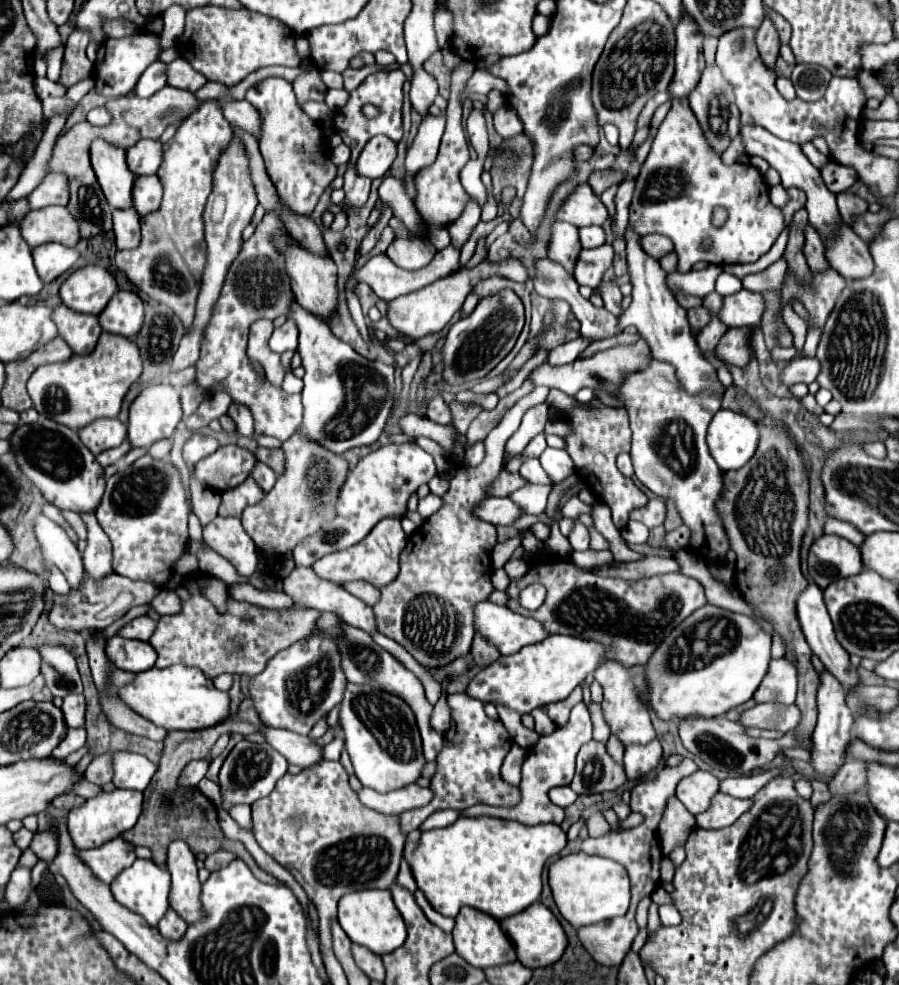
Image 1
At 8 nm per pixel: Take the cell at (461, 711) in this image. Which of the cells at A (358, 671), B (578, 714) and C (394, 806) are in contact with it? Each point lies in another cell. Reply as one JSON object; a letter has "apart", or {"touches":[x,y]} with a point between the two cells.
{"A":{"touches":[442,747]},"B":{"touches":[497,806]},"C":{"touches":[423,805]}}

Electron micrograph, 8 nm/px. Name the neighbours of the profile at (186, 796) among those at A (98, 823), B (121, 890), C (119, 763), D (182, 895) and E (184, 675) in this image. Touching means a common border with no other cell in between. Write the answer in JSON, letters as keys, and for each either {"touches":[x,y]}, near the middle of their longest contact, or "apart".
{"A":{"touches":[138,816]},"B":{"touches":[157,863]},"C":{"touches":[151,779]},"D":{"touches":[179,840]},"E":{"touches":[204,728]}}

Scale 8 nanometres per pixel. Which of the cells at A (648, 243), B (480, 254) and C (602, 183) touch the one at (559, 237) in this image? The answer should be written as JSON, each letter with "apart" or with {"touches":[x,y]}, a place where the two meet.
{"A":"apart","B":"apart","C":"apart"}

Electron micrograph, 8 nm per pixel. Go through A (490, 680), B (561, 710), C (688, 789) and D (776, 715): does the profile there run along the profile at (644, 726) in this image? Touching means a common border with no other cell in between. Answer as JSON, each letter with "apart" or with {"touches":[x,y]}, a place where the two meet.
{"A":{"touches":[598,666]},"B":"apart","C":"apart","D":"apart"}

